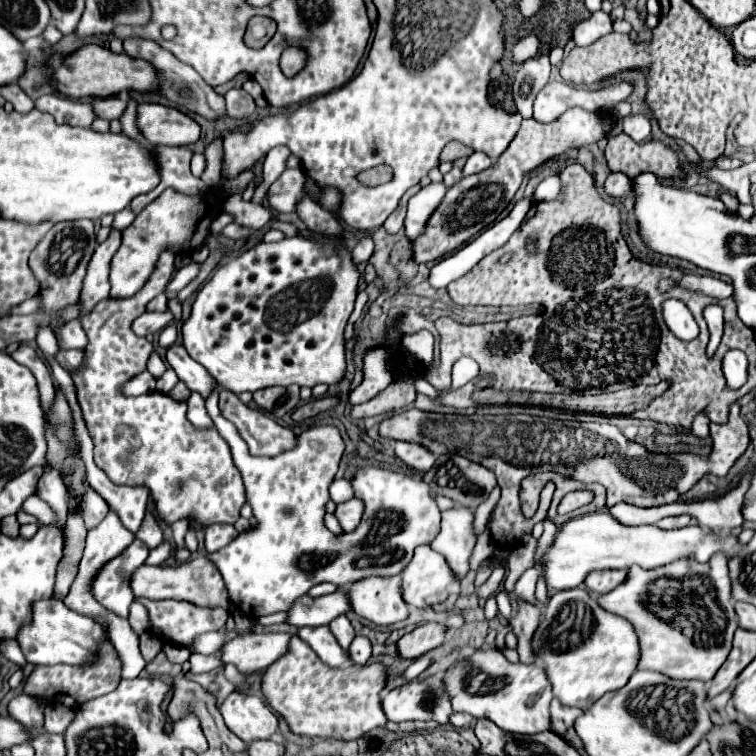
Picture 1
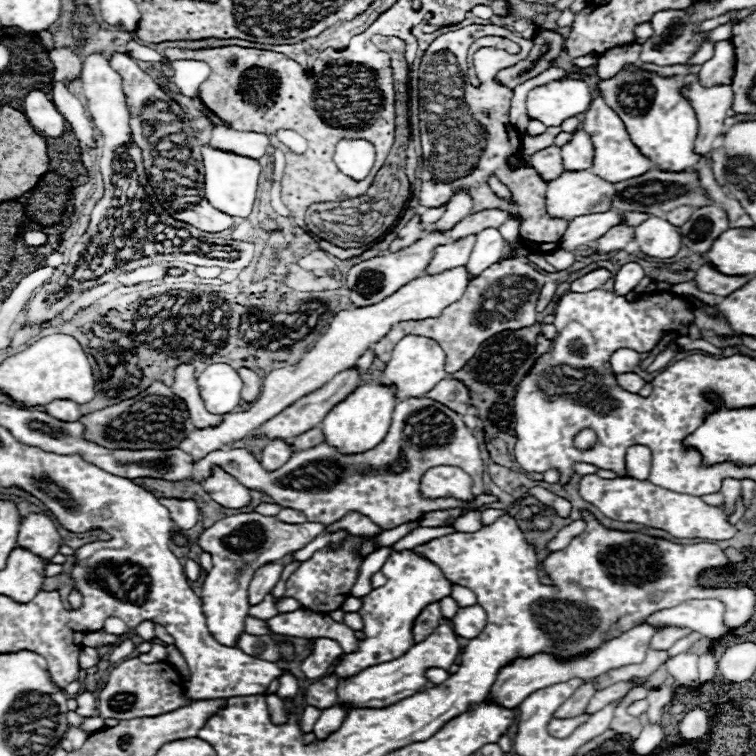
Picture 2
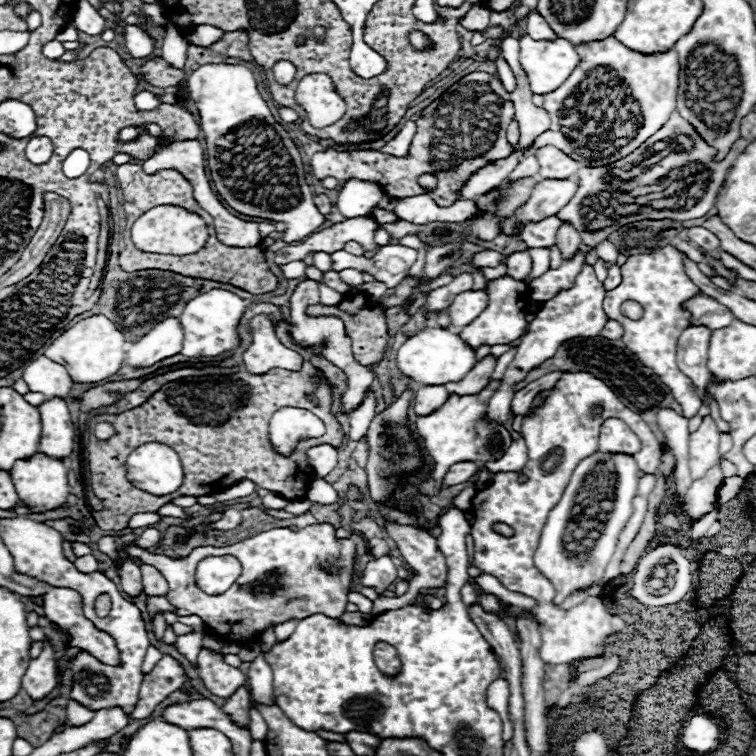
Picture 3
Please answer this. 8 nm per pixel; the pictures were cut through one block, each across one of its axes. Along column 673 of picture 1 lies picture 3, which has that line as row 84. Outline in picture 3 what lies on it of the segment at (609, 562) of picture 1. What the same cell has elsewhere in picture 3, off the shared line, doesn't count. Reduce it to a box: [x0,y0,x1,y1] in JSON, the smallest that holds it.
[520,34,580,94]

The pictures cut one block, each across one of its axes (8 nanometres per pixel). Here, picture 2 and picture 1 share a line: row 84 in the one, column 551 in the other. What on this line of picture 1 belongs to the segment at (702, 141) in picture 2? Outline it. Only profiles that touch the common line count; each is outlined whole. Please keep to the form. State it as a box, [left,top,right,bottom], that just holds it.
[446,650,554,734]

